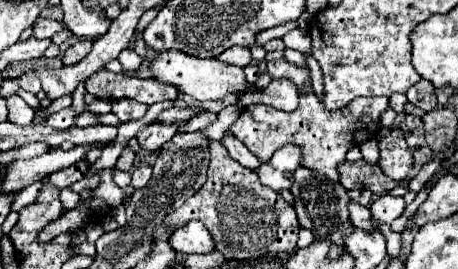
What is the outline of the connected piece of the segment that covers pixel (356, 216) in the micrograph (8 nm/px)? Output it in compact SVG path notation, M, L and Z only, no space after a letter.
M350 190L350 204L348 204L348 210L350 210L350 220L360 226L360 228L368 228L370 224L370 210L360 206L360 192L358 190Z

